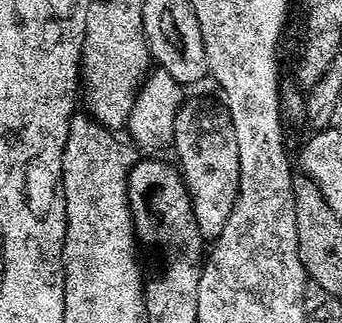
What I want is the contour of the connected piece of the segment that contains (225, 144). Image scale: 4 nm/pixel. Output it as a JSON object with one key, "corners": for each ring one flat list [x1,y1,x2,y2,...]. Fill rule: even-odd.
{"corners":[[187,100,175,121,172,149,178,152,177,168,192,203,194,218,203,238,213,239,224,231,238,199,240,150,236,144,236,127,221,104]]}

